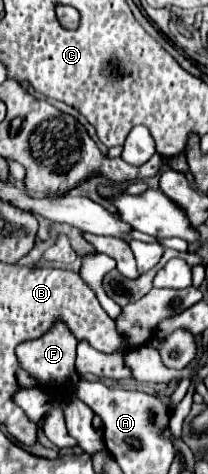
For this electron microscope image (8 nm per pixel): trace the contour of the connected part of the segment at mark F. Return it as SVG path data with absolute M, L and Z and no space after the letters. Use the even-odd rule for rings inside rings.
M58 320L46 334L42 334L40 338L28 340L18 344L16 348L16 356L18 362L22 364L22 368L26 372L30 372L32 376L38 378L38 382L46 384L46 386L66 386L74 380L78 380L78 374L74 372L74 360L76 360L76 338L70 332L70 328L66 328L62 324L62 320Z

